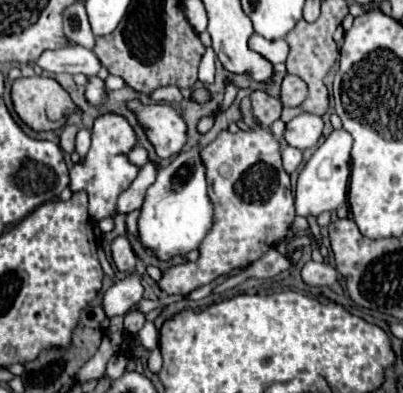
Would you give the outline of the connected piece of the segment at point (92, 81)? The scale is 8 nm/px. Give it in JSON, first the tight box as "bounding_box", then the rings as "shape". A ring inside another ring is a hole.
{"bounding_box":[87,77,105,105],"shape":[[[89,77],[89,85],[87,85],[87,101],[93,105],[99,105],[105,99],[105,85],[101,79],[97,77]]]}

